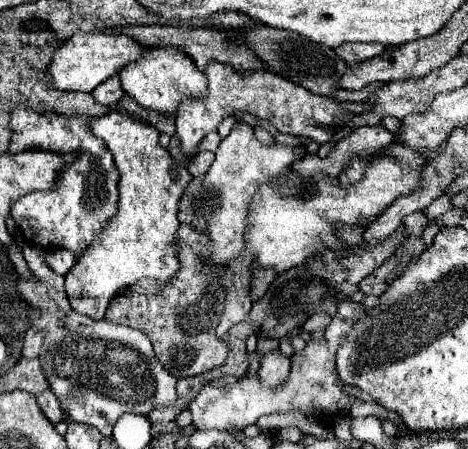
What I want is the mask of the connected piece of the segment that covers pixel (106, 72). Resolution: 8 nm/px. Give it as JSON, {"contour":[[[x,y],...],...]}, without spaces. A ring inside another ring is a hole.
{"contour":[[[75,33],[69,41],[55,49],[55,55],[49,63],[47,75],[49,83],[59,91],[85,91],[91,93],[99,83],[113,77],[123,65],[135,61],[141,55],[141,45],[131,43],[125,35],[101,35],[101,33]]]}

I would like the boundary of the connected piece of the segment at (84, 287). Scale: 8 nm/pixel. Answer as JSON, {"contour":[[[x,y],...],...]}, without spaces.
{"contour":[[[111,111],[103,117],[95,117],[91,121],[91,131],[105,141],[121,173],[119,209],[65,275],[65,291],[77,313],[101,321],[119,289],[129,287],[143,277],[175,275],[179,267],[175,255],[175,231],[179,227],[177,211],[193,175],[175,161],[165,147],[157,145],[159,131],[155,127],[133,119],[131,115]]]}

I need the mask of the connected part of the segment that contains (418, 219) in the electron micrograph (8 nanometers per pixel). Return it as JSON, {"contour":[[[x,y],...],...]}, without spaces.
{"contour":[[[417,211],[417,213],[411,213],[403,219],[403,225],[407,227],[407,231],[413,235],[413,237],[419,237],[427,225],[427,217],[423,211]]]}

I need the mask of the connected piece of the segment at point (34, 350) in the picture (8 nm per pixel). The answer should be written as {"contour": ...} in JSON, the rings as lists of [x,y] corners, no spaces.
{"contour":[[[29,329],[25,333],[25,339],[23,339],[23,357],[27,357],[27,359],[39,357],[41,355],[41,343],[43,343],[43,333],[37,329]]]}

